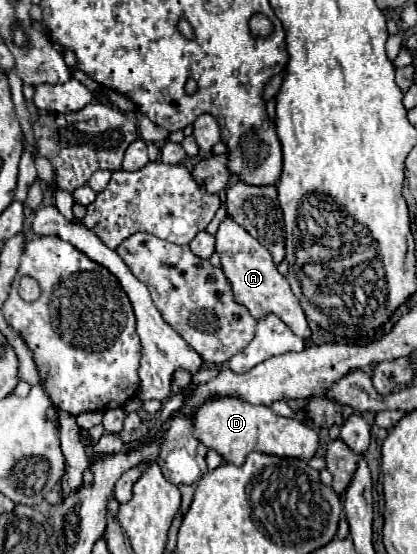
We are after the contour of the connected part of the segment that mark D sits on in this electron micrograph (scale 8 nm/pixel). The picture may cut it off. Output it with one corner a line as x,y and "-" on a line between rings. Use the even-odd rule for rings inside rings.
210,398
202,402
194,412
194,438
204,446
220,452
226,462
236,466
244,464
248,452
264,452
272,456
288,456
310,460
318,450
318,432
310,428
306,422
296,418
284,418
272,412
270,406
254,406
240,398

